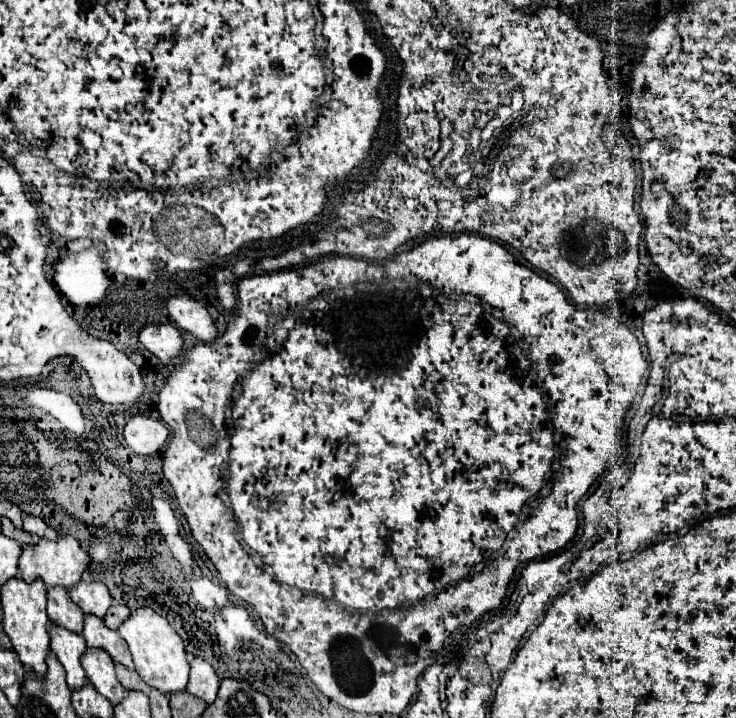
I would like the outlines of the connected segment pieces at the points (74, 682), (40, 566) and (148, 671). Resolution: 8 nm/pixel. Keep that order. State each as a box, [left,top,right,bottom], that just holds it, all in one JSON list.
[[48,623,86,691],[18,535,90,589],[118,607,190,695]]

